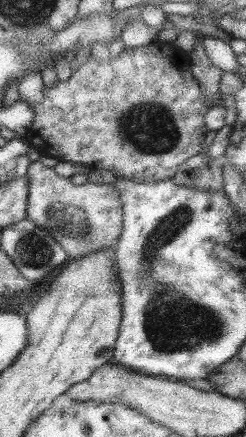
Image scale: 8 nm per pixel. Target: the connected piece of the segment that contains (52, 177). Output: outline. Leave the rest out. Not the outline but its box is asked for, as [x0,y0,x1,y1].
[25,161,122,260]

